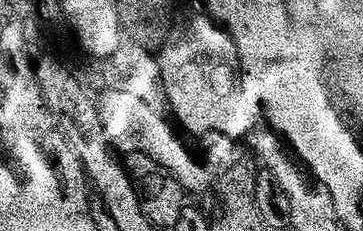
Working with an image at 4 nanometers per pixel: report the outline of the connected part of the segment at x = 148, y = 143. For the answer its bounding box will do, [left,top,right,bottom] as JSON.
[96,88,210,195]

